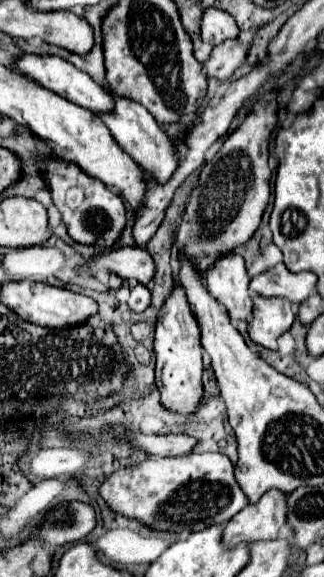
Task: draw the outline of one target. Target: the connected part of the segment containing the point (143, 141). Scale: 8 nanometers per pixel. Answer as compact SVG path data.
M113 97L115 99L115 109L113 113L105 113L101 115L101 119L105 121L105 125L109 127L109 131L113 133L113 137L119 141L119 145L147 171L153 175L153 179L157 179L155 175L155 167L159 167L163 173L169 169L171 175L175 173L177 165L179 165L179 157L177 157L177 149L173 139L161 129L161 125L151 117L151 113L147 113L143 109L143 105L123 99L123 97Z

